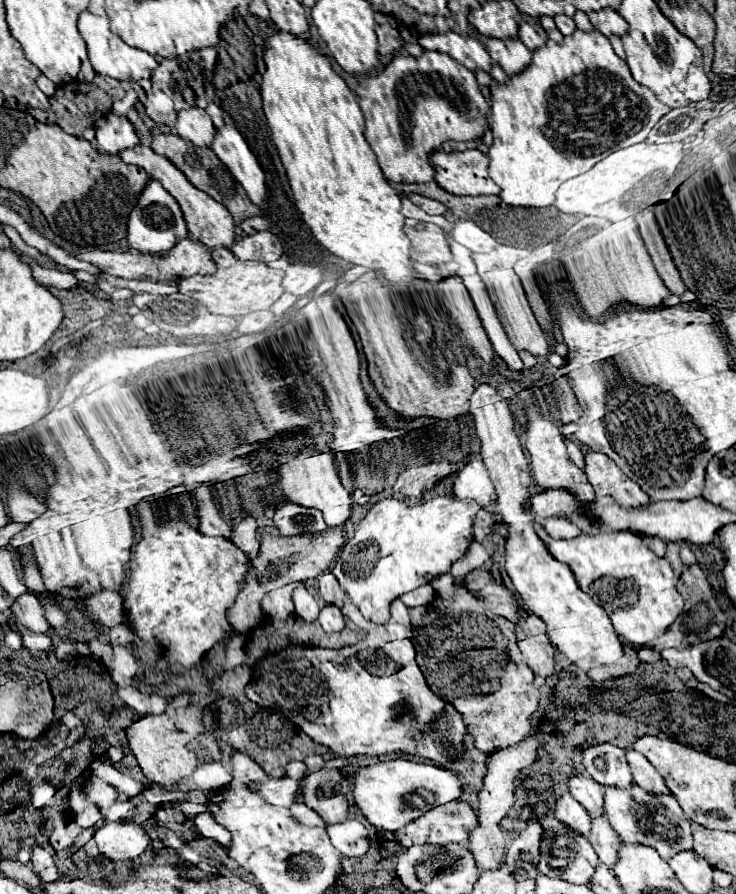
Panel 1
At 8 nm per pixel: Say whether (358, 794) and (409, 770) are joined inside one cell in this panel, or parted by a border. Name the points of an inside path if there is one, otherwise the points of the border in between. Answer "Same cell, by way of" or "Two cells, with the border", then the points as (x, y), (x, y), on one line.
Same cell, by way of (384, 788)

